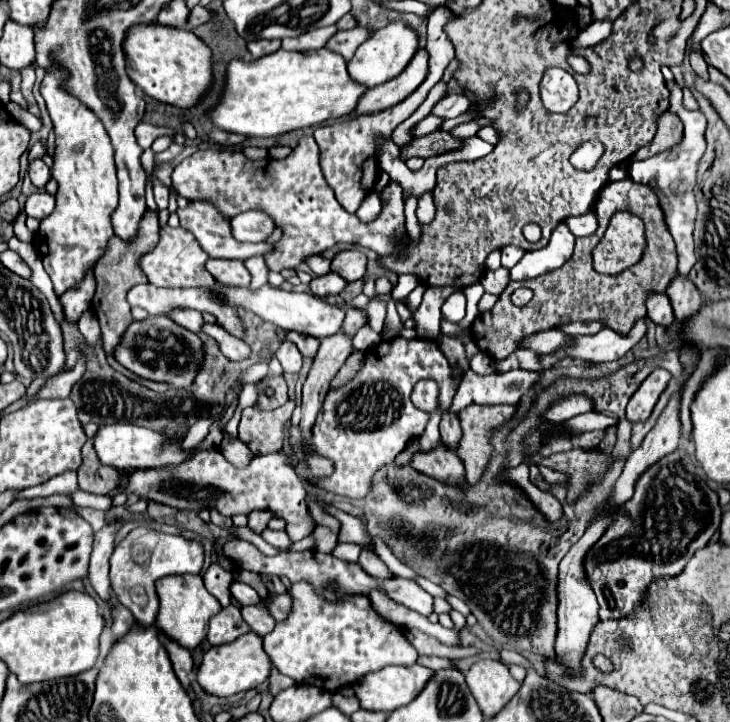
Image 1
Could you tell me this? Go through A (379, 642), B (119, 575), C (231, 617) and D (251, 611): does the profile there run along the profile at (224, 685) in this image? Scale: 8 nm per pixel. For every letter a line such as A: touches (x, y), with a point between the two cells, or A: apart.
A: touches (266, 652)
B: apart
C: touches (232, 640)
D: touches (257, 633)

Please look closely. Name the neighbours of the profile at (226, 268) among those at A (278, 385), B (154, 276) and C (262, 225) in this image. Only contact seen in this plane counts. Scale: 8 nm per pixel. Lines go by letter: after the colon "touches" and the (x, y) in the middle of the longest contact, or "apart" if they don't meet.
A: apart
B: touches (210, 272)
C: apart

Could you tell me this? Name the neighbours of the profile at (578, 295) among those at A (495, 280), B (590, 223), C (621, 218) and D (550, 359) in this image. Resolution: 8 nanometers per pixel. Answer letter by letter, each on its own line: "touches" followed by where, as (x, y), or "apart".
A: touches (504, 288)
B: touches (595, 229)
C: touches (603, 235)
D: touches (623, 333)

